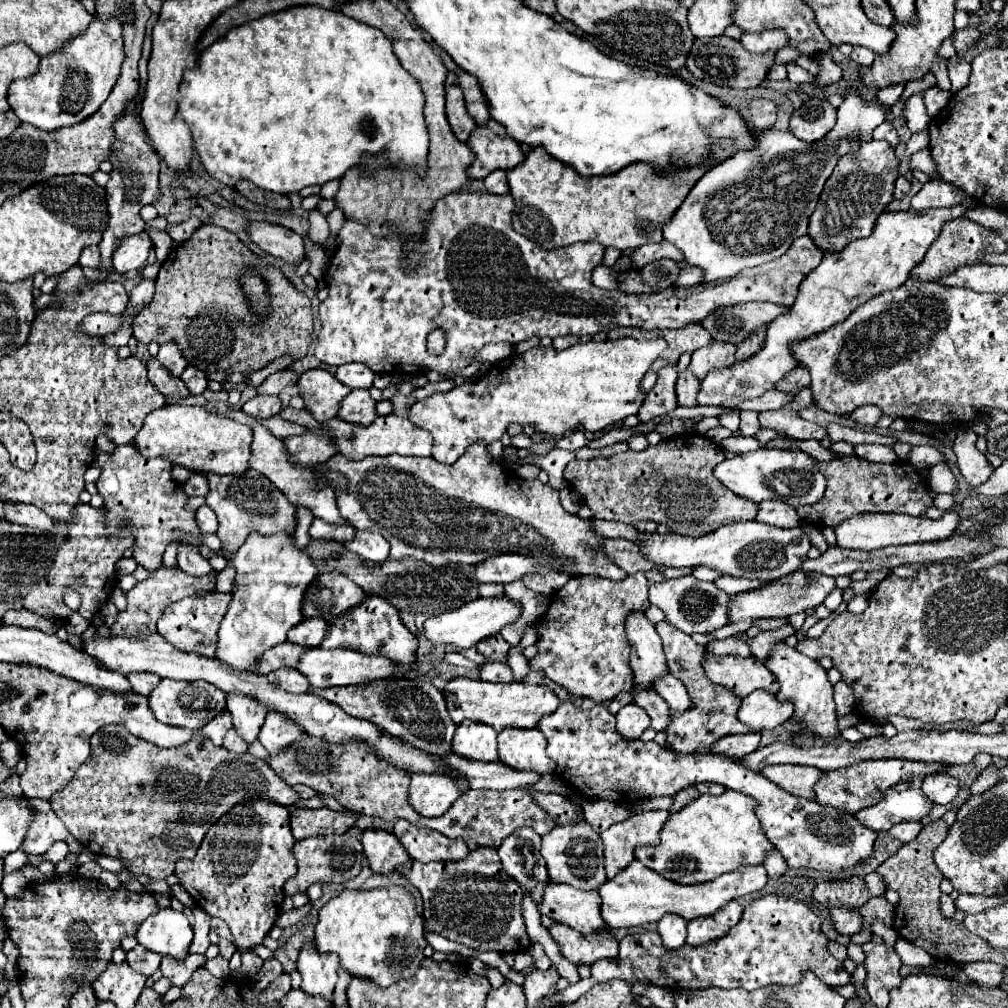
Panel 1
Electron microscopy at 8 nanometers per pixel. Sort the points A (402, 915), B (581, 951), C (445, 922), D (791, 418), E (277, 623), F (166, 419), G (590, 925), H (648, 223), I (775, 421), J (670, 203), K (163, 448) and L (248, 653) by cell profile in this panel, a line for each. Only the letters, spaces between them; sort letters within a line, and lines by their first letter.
A
B
C
D I
E L
F K
G
H J

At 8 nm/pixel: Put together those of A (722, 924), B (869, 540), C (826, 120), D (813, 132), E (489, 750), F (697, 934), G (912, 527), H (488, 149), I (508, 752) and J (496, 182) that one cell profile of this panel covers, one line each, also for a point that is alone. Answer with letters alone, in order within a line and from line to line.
A F
B G
C D
E
H
I
J

